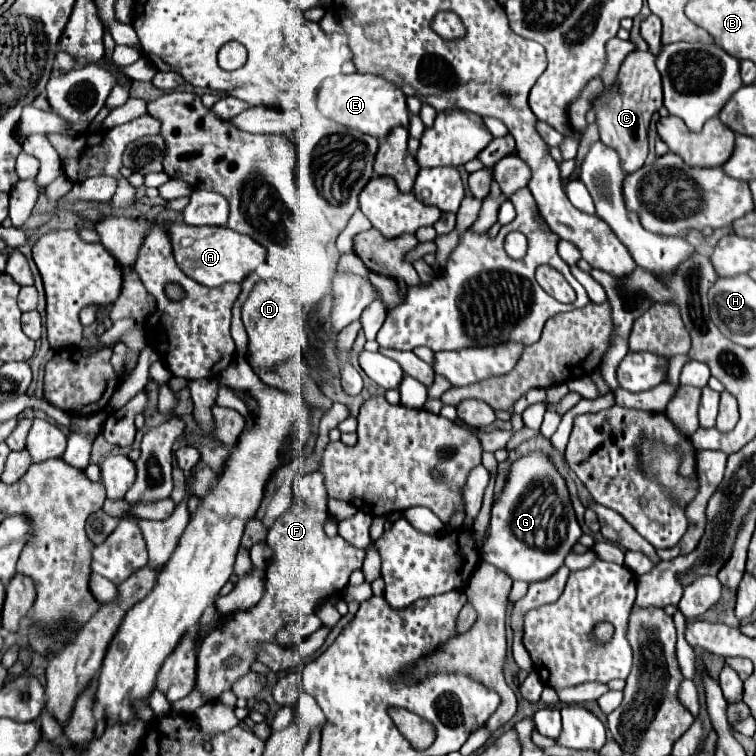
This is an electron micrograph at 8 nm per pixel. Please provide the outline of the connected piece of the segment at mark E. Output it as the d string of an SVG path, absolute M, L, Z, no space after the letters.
M340 74L334 78L326 78L318 90L318 108L334 122L370 134L378 140L384 140L392 128L408 126L410 122L406 96L396 84L380 76Z

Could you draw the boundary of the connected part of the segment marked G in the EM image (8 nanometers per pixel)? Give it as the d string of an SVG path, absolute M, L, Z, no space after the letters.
M532 452L516 460L504 492L492 506L490 538L482 548L484 560L504 570L512 580L540 582L558 572L580 536L582 530L576 522L566 484L546 454Z

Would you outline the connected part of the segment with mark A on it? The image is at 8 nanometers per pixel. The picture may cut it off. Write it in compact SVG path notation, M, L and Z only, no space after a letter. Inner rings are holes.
M226 220L226 226L188 226L188 224L174 224L174 226L170 228L170 238L172 238L172 246L174 246L174 258L176 258L176 264L178 264L178 268L180 268L180 270L182 270L182 272L184 272L186 276L192 276L192 278L194 278L196 282L200 282L200 284L204 284L204 286L222 286L222 284L226 284L226 282L242 282L242 280L244 280L244 278L246 278L248 274L252 274L252 272L254 272L254 270L256 270L256 268L258 268L258 266L260 266L260 264L262 264L262 262L266 260L266 250L264 250L264 248L262 248L262 246L260 246L258 242L254 242L252 238L248 238L248 236L242 236L242 234L238 234L238 232L234 232L234 230L230 230L230 228L228 228L227 226L227 220ZM180 240L192 240L192 244L190 244L190 246L182 246L182 244L180 244Z

